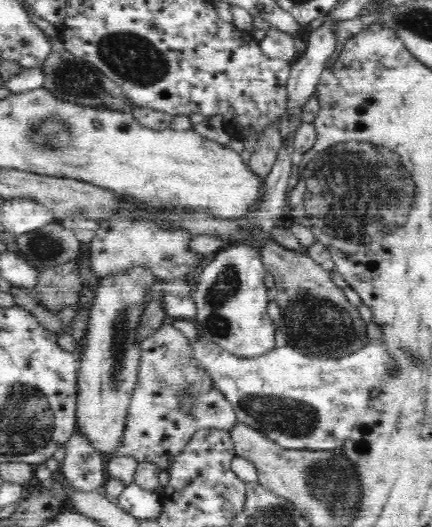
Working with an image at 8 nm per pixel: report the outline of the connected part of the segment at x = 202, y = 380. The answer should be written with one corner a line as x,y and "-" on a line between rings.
170,321
140,344
137,385
124,419
123,438
108,455
109,459
131,456
138,463
155,464
162,471
175,456
181,455
195,432
202,429
229,432
237,425
238,417
222,390
213,384
202,365
190,357
187,337

